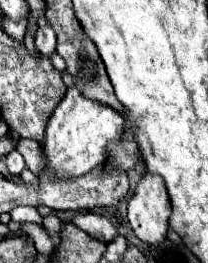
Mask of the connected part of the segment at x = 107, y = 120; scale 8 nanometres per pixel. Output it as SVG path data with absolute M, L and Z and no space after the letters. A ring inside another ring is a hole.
M71 87L67 89L65 99L59 103L45 129L45 143L41 145L45 171L53 171L55 177L63 179L85 175L107 159L107 143L121 139L121 133L123 117L115 109L109 109L97 101L89 101L81 97L75 87Z

